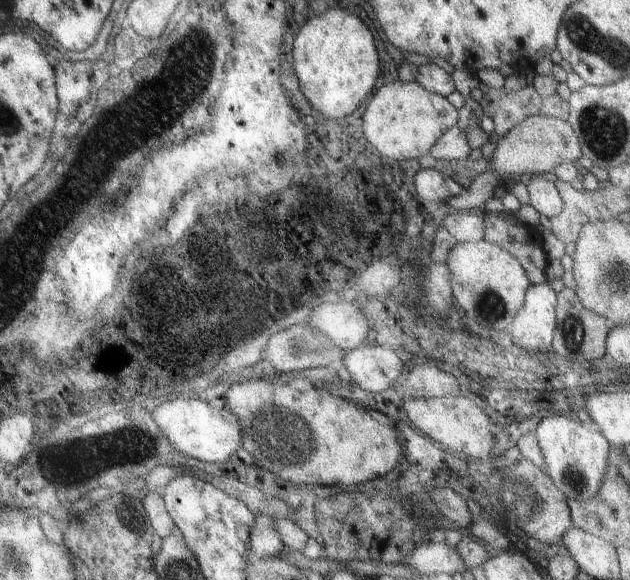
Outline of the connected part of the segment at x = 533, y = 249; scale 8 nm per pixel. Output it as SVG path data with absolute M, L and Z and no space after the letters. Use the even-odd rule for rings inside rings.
M482 211L481 216L484 227L483 240L494 243L513 255L523 268L524 274L527 276L530 284L543 284L545 282L544 269L548 260L542 248L541 235L533 229L526 228L519 222L507 221L505 217L501 217L501 214L497 215L493 212Z

